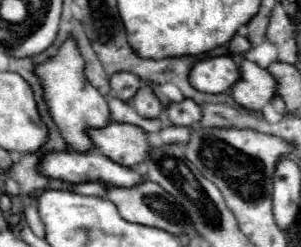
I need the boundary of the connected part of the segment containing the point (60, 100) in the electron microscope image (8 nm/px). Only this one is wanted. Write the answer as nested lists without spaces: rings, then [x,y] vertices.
[[[68,37],[58,47],[56,55],[48,57],[44,63],[38,63],[34,67],[34,75],[42,83],[44,103],[48,107],[52,121],[60,129],[64,141],[76,151],[92,149],[90,139],[86,139],[86,127],[104,127],[106,123],[110,123],[110,111],[106,99],[100,95],[96,87],[90,85],[90,81],[84,75],[84,59],[76,45],[76,39]]]

